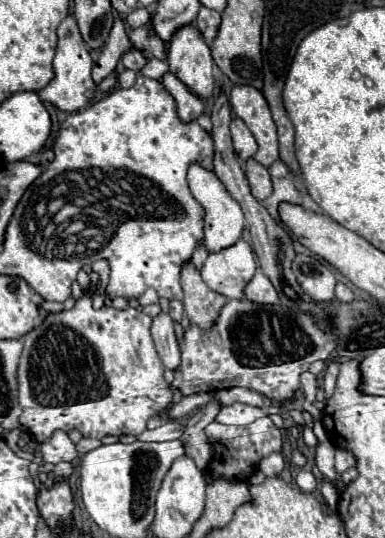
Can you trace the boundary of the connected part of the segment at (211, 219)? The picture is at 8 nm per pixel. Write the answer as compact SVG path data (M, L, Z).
M190 165L188 185L190 185L190 191L196 197L196 201L206 209L206 219L204 219L204 245L206 245L206 251L208 253L218 253L220 249L228 249L236 241L240 241L242 231L244 231L244 213L242 213L240 205L224 189L224 185L216 177L216 173L206 171L200 165Z

